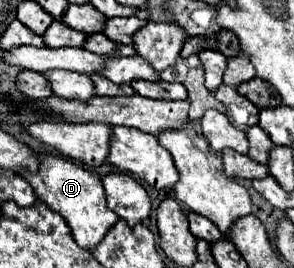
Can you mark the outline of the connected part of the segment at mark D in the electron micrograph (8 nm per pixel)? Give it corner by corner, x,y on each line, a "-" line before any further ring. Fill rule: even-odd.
42,154
38,172
28,174
26,170
22,170
20,174
30,182
36,196
40,198
40,202
44,202
48,208
52,208
66,220
78,246
82,246
86,250
96,248
98,242
106,236
106,232
118,222
118,216
106,206
102,178
98,174
92,174
92,172
80,168
74,162
68,162
58,156

